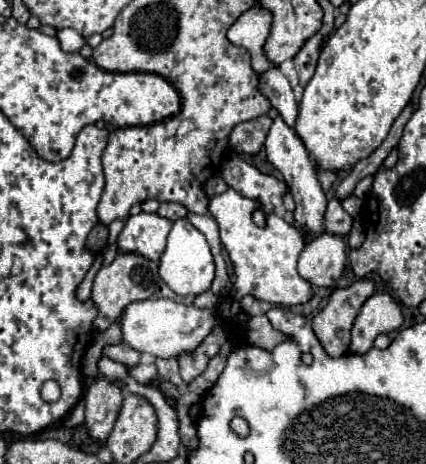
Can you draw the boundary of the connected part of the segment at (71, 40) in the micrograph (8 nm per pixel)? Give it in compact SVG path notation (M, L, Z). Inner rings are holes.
M60 29L56 39L60 41L60 49L64 49L64 53L78 53L84 45L84 37L80 37L74 29Z

